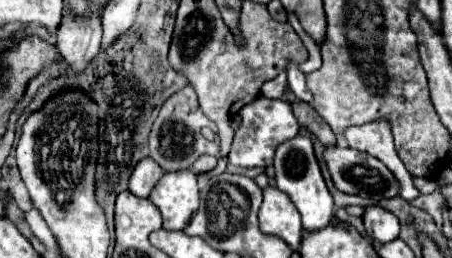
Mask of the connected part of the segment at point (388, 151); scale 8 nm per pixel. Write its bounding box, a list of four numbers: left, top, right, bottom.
[344,118,420,200]

